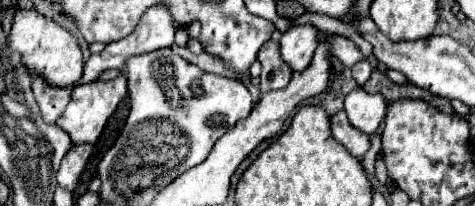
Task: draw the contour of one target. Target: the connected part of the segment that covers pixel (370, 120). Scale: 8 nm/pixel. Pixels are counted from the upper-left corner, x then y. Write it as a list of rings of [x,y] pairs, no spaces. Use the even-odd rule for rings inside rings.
[[[355,88],[345,96],[345,112],[349,124],[365,134],[371,134],[379,128],[385,118],[387,102],[381,94],[369,94],[363,88]]]

